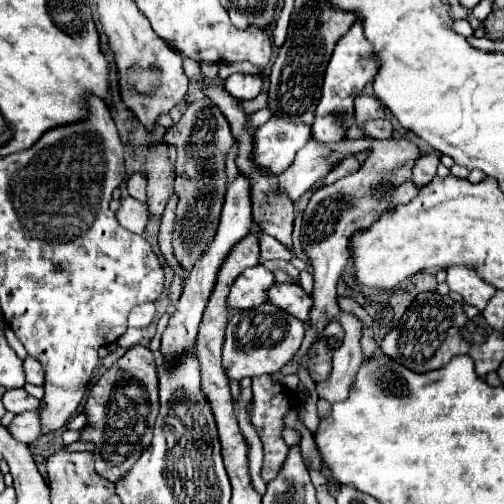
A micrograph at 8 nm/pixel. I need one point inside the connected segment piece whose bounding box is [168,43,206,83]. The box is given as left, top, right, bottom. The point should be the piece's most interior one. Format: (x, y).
(192, 68)

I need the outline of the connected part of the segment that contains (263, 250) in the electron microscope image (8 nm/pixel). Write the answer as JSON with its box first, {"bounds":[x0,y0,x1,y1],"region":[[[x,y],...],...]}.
{"bounds":[260,235,294,263],"region":[[[260,235],[260,263],[268,261],[268,259],[290,261],[292,257],[294,257],[294,253],[286,245],[280,245],[278,239],[274,239],[270,235]]]}

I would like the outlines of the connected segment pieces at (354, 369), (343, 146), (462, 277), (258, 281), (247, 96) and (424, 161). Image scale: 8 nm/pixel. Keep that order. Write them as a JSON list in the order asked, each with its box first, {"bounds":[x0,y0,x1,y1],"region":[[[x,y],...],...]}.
[{"bounds":[316,311,364,403],"region":[[[340,311],[338,321],[342,323],[346,337],[334,353],[334,367],[332,367],[330,377],[316,385],[318,397],[326,399],[330,403],[338,403],[338,401],[344,401],[348,397],[350,387],[354,383],[354,375],[358,373],[358,367],[364,361],[362,347],[360,347],[360,337],[362,337],[360,319],[352,313]]]},{"bounds":[278,139,370,201],"region":[[[346,139],[336,145],[310,141],[306,147],[298,151],[294,163],[282,175],[278,175],[280,191],[288,193],[292,201],[298,201],[318,179],[326,177],[342,159],[368,151],[370,151],[368,139],[356,141]]]},{"bounds":[446,265,496,311],"region":[[[468,265],[446,267],[446,275],[448,275],[446,283],[450,291],[460,293],[468,305],[478,307],[480,311],[486,307],[490,297],[496,293],[496,289],[490,283],[478,277],[474,267],[468,267]]]},{"bounds":[228,265,276,309],"region":[[[264,265],[250,267],[232,283],[228,303],[232,309],[250,309],[268,303],[266,291],[274,283],[276,283],[274,275]]]},{"bounds":[224,75,262,101],"region":[[[230,75],[226,81],[224,81],[224,87],[226,91],[234,97],[234,99],[240,99],[240,101],[250,101],[254,99],[260,89],[262,89],[262,79],[260,77],[252,77],[252,75]]]},{"bounds":[410,153,440,187],"region":[[[434,153],[420,157],[420,159],[416,161],[416,165],[414,165],[414,171],[412,171],[410,181],[412,181],[416,187],[424,187],[426,183],[430,183],[430,181],[434,179],[438,163],[440,163],[440,159],[438,159]]]}]

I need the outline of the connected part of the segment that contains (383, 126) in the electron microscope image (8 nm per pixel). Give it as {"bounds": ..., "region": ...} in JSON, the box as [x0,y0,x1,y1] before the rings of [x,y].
{"bounds":[362,119,392,139],"region":[[[374,119],[374,121],[366,123],[366,127],[362,127],[362,131],[370,137],[376,137],[376,139],[390,139],[392,137],[392,125],[388,119]]]}

